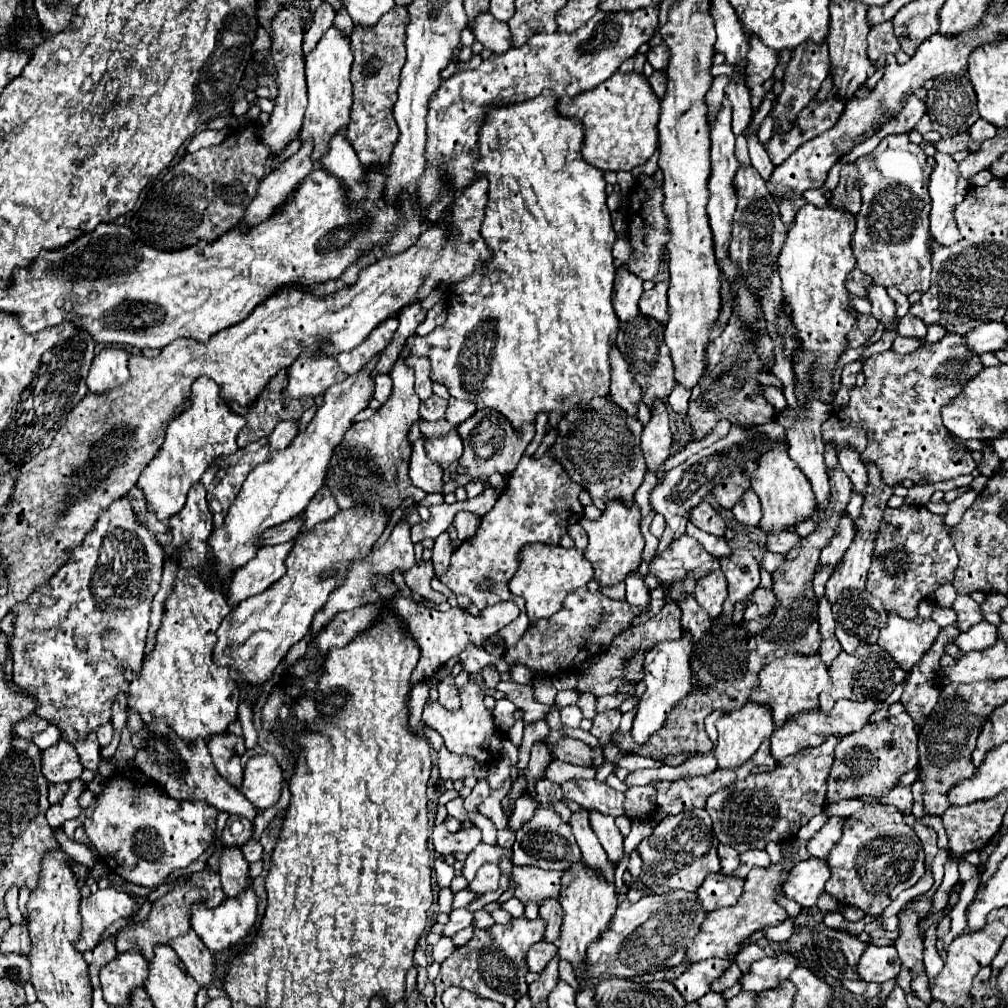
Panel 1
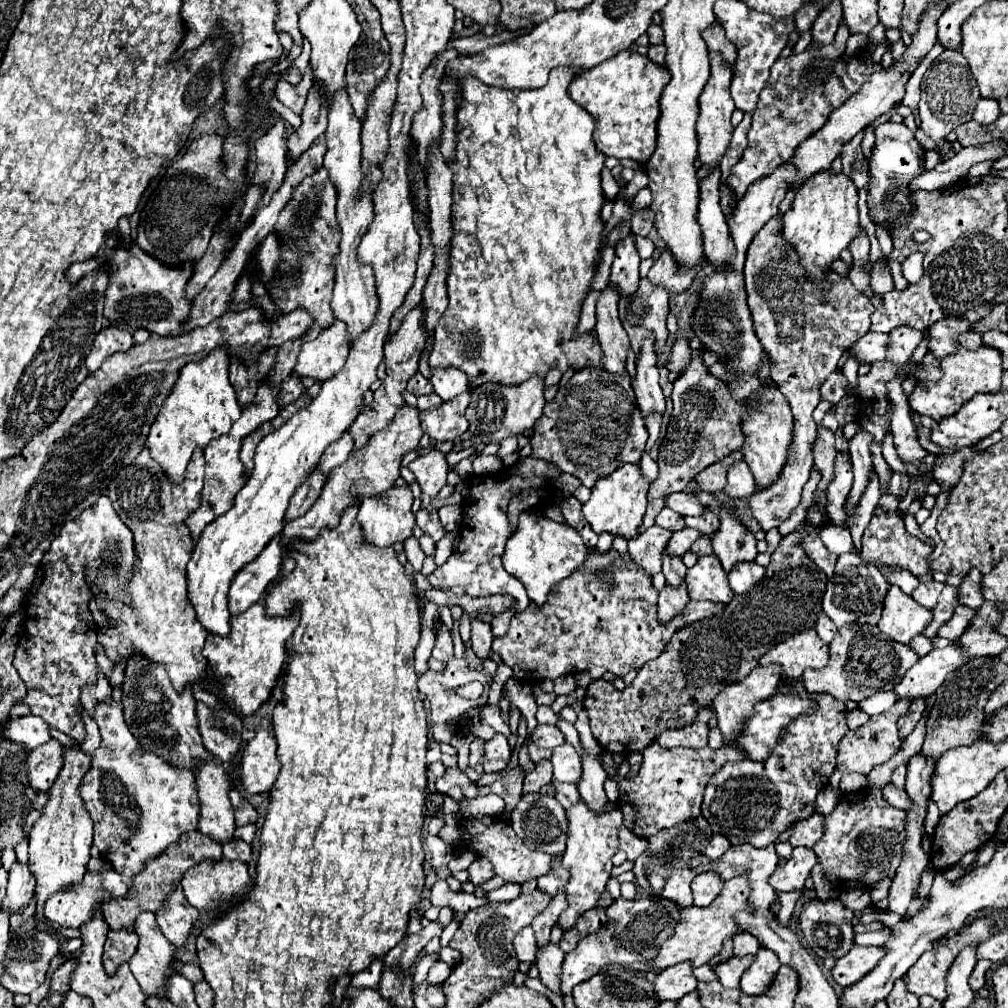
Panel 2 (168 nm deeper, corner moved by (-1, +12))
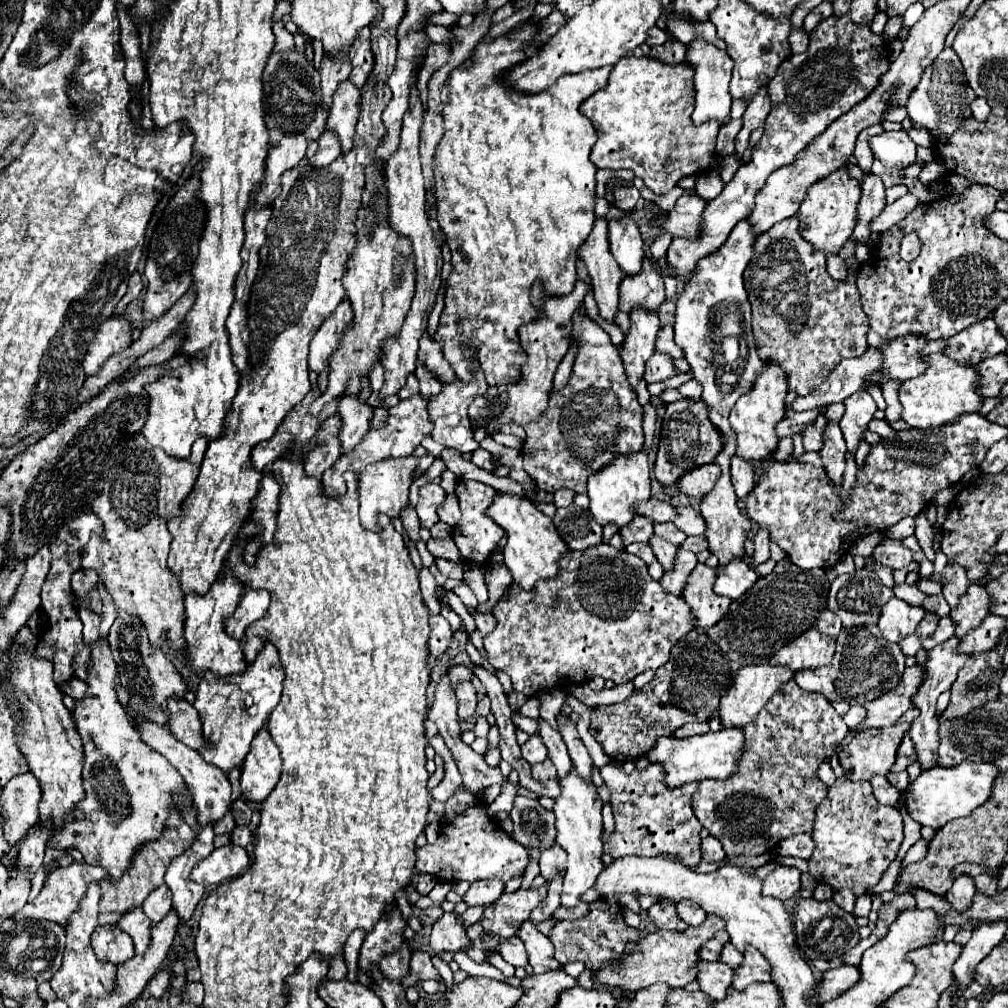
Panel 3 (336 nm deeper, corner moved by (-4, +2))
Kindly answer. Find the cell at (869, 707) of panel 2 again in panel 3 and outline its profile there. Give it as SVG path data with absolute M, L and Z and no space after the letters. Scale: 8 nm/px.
M854 705L854 707L848 709L848 713L842 715L842 719L846 721L846 725L850 725L850 727L860 725L860 721L864 721L864 717L866 717L866 709L862 705Z

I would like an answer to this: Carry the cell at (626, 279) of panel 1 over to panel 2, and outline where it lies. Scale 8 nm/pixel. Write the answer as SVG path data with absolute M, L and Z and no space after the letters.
M633 235L621 239L615 247L615 261L611 265L611 277L609 287L613 285L621 297L627 297L635 293L635 287L639 285L639 255L633 245Z

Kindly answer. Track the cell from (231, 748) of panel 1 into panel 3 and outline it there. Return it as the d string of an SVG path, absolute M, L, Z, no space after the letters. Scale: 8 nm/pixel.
M174 697L168 701L170 709L170 733L184 745L192 749L200 749L206 745L202 737L202 723L198 719L196 709L186 701L174 701Z

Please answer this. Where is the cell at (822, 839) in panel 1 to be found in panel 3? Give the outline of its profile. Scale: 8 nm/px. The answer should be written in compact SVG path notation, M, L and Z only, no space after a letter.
M810 835L786 837L786 841L780 841L776 849L780 857L800 857L800 859L808 859L812 851L814 851L814 841Z

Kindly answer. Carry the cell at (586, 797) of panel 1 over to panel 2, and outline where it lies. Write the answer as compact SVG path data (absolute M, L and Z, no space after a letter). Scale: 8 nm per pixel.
M571 743L555 747L551 763L553 763L553 779L555 781L579 783L579 779L583 775L583 767L581 767L581 757L577 755L577 751L573 749Z

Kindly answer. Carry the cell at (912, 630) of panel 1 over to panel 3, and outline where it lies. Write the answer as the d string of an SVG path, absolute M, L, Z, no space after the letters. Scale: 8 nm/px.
M892 597L880 611L878 627L888 641L898 643L900 639L914 633L914 629L922 621L922 617L924 617L922 607L908 605L906 601Z

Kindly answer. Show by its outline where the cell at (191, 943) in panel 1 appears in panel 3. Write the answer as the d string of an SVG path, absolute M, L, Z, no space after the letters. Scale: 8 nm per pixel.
M160 885L158 889L154 889L154 893L150 893L150 897L146 897L146 901L142 903L144 913L150 917L150 921L156 925L158 921L162 921L164 913L170 911L172 903L172 893L166 885Z

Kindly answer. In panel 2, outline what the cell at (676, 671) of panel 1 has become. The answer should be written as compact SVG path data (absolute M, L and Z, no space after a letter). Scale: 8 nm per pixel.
M667 585L659 593L659 621L667 625L671 619L683 613L683 607L689 603L689 593L687 587L671 587Z

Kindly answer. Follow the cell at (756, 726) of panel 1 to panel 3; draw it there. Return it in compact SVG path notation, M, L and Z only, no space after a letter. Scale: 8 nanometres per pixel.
M768 663L750 665L750 667L744 667L742 671L738 671L730 689L720 699L722 725L724 727L734 727L734 725L746 723L746 721L754 721L758 711L766 705L766 701L774 695L774 691L778 691L778 685L784 685L792 677L794 677L794 673L790 673L790 669L786 669L784 665L768 665Z

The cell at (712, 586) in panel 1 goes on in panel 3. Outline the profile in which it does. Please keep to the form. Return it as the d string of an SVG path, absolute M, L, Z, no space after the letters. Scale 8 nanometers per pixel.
M698 563L686 581L682 597L690 605L690 613L694 613L694 627L716 625L726 615L732 603L728 597L720 597L712 591L714 577L714 569L704 563Z

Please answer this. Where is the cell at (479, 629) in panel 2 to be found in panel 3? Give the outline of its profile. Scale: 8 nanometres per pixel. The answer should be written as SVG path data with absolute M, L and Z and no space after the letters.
M474 613L472 617L474 617L476 627L480 629L482 635L488 635L488 633L496 627L496 619L494 619L494 615L490 615L490 613Z

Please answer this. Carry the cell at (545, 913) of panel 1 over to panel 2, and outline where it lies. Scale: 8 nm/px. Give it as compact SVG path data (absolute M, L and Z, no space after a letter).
M555 857L553 869L539 879L539 891L547 891L547 895L555 897L555 895L559 895L559 893L565 891L567 879L569 879L569 871L563 869L561 863L559 863L559 859Z

